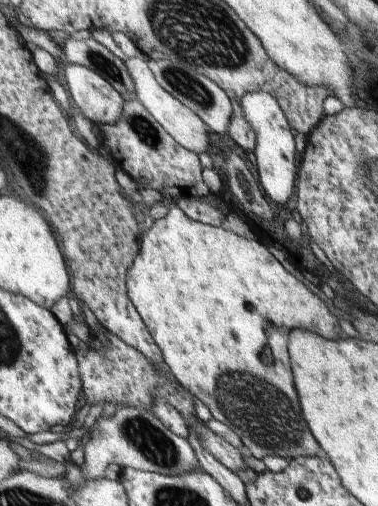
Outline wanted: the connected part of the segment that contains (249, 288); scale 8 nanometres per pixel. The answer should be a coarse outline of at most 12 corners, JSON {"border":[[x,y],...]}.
{"border":[[176,201],[128,297],[262,460],[322,455],[291,329],[338,319],[266,243]]}

